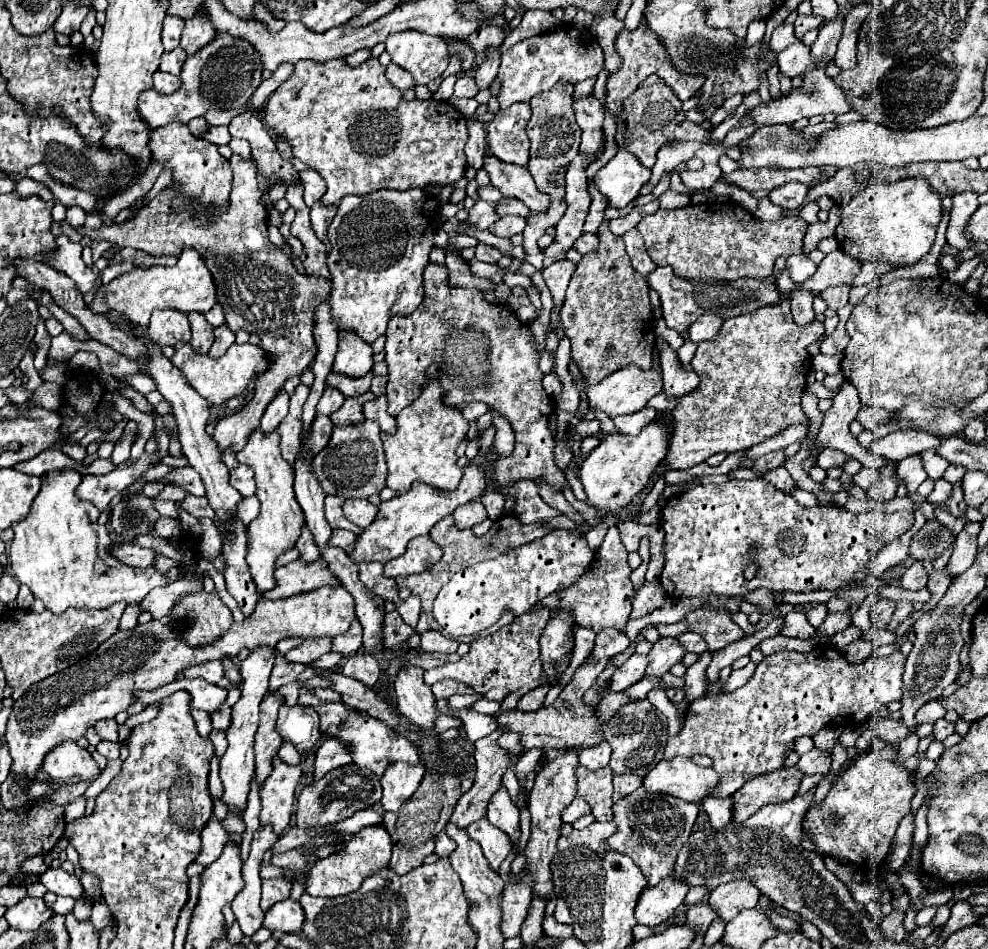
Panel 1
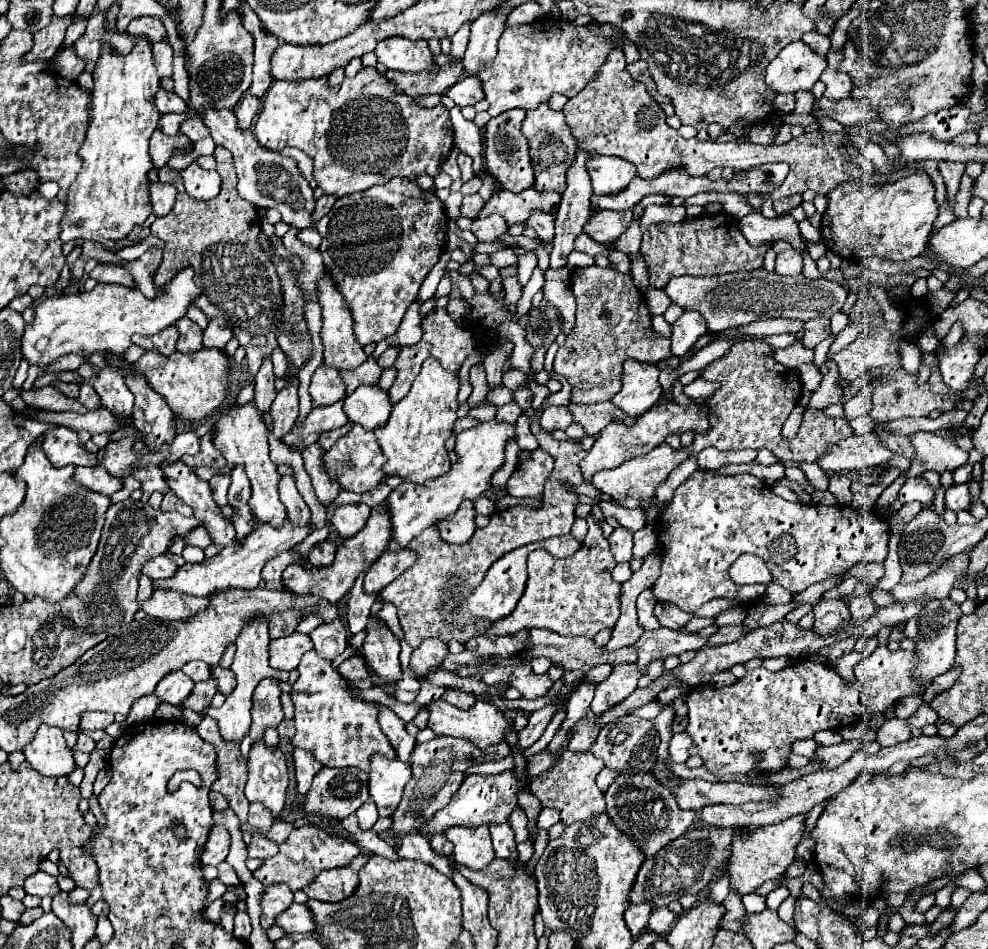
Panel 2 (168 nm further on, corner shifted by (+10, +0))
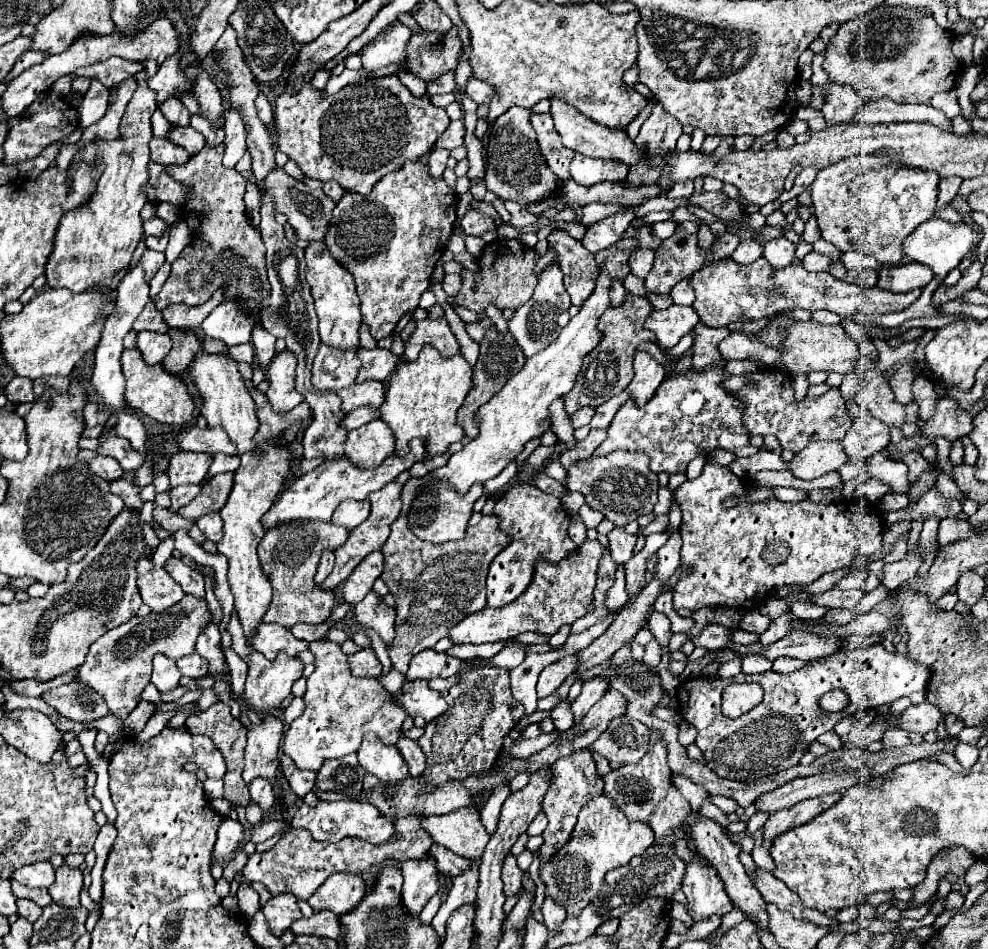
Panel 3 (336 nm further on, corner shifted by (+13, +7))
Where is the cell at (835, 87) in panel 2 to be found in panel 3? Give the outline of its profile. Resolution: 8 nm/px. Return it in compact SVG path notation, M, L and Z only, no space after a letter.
M833 80L827 82L827 96L823 104L823 114L829 124L843 124L843 122L853 122L855 120L855 110L863 106L863 100L857 98L855 90L851 86L837 84Z

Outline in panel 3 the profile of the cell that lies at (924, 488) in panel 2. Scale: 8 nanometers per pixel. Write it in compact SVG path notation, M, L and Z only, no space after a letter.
M877 452L867 460L865 472L887 484L893 490L893 494L907 494L909 490L909 468L905 462L889 460Z

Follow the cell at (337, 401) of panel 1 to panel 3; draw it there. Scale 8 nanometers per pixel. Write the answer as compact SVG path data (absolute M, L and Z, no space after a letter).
M319 346L319 352L313 360L313 386L317 390L327 390L327 392L337 392L341 388L351 386L355 382L359 372L359 360L355 358L355 350L331 350L331 346Z

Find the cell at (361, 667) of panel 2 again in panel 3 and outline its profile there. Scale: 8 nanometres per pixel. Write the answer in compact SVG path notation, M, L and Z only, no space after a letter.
M361 648L355 654L349 654L349 666L353 676L377 678L381 674L381 662L377 660L373 648Z

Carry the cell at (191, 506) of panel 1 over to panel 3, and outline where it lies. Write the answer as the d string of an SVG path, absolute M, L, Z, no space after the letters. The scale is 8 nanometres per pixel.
M181 484L181 486L175 486L169 490L169 496L171 496L171 512L179 510L181 506L189 504L197 494L199 494L201 486L199 484Z

